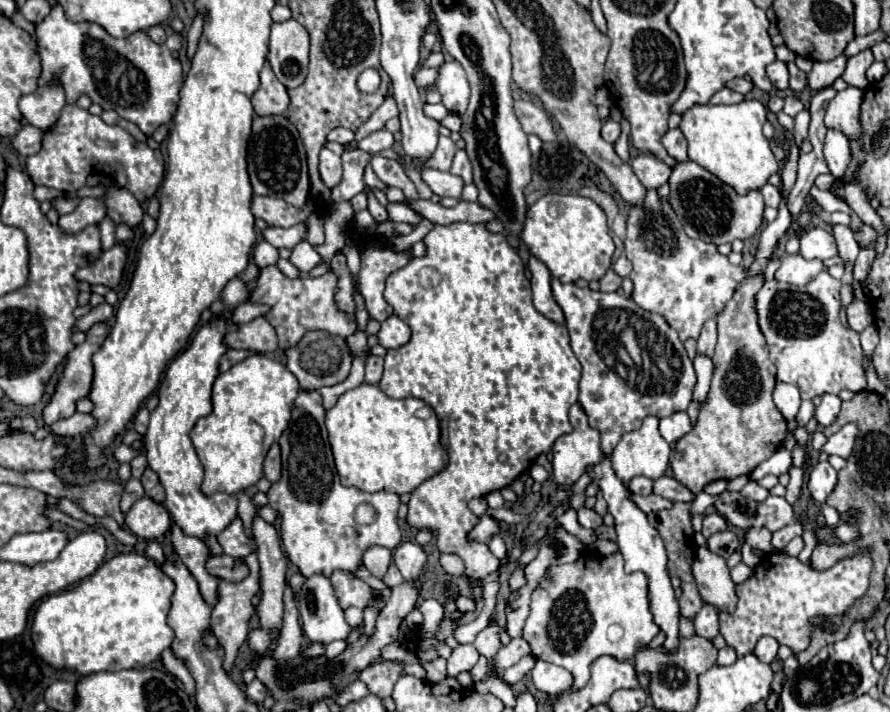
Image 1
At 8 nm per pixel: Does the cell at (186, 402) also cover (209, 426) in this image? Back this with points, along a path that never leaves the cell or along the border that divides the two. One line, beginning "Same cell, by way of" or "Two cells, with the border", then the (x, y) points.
Two cells, with the border (220, 373), (212, 389), (213, 411), (208, 416), (199, 418), (190, 433), (191, 442), (204, 468), (203, 481)

